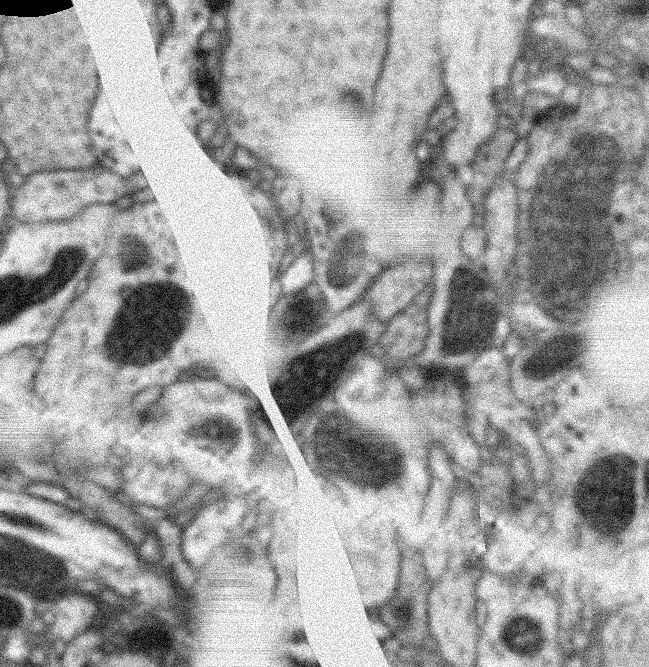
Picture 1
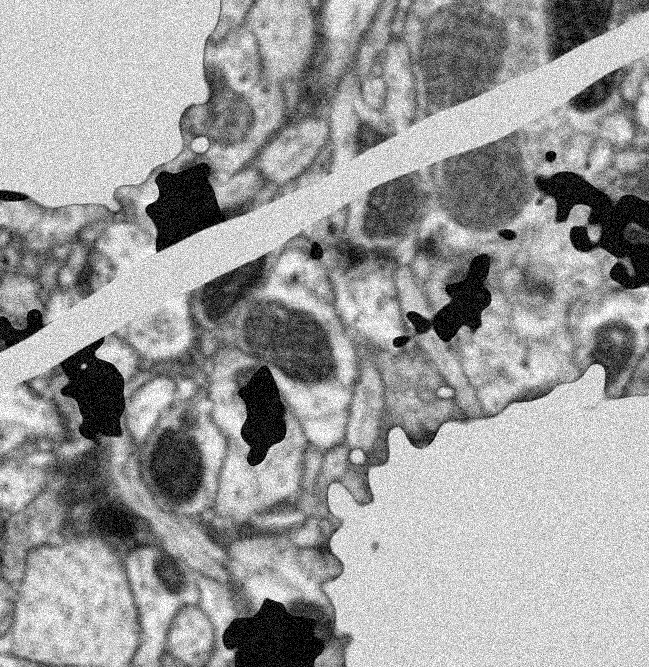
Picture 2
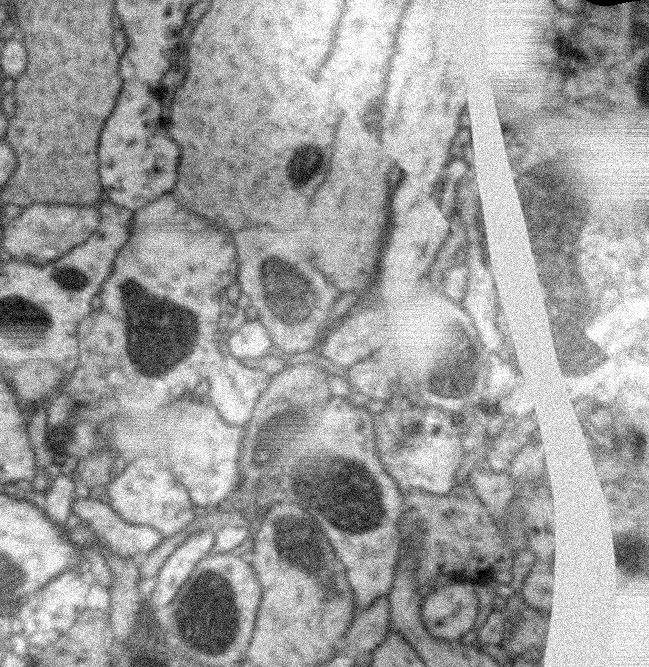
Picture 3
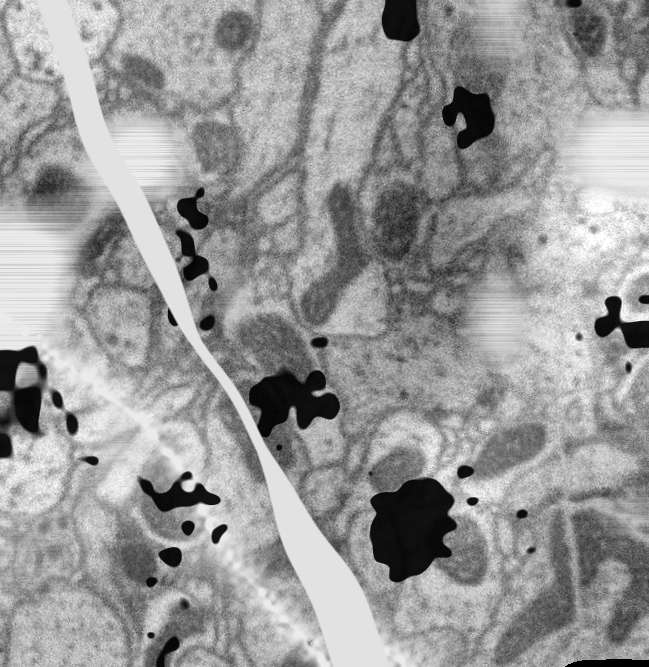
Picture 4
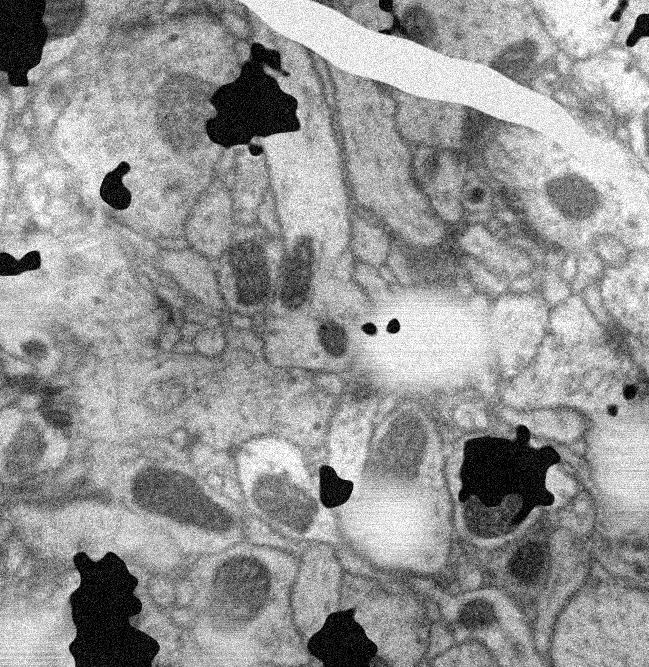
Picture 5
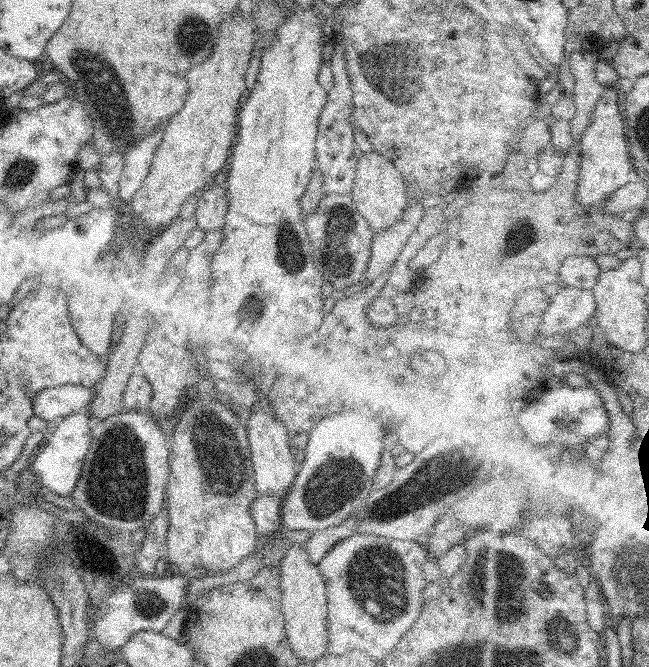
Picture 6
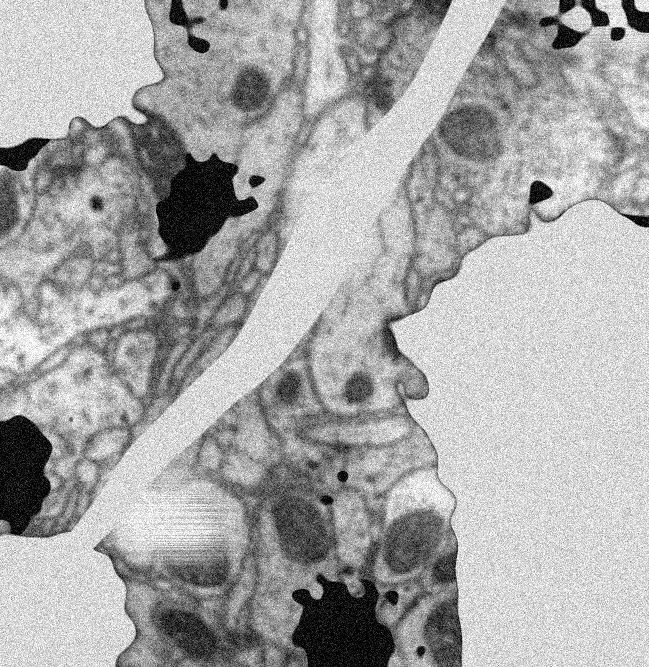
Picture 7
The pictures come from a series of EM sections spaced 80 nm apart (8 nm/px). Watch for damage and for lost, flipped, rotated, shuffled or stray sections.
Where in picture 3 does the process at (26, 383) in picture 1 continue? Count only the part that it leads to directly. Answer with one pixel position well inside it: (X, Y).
(36, 381)

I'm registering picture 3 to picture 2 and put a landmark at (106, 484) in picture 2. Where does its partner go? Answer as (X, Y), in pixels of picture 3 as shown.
(135, 629)

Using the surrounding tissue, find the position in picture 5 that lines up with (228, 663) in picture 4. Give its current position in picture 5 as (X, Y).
(445, 653)

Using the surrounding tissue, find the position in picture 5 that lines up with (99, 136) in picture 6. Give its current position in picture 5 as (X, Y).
(488, 165)

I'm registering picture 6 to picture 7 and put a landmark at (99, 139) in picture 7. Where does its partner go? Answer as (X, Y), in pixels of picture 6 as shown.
(48, 87)

